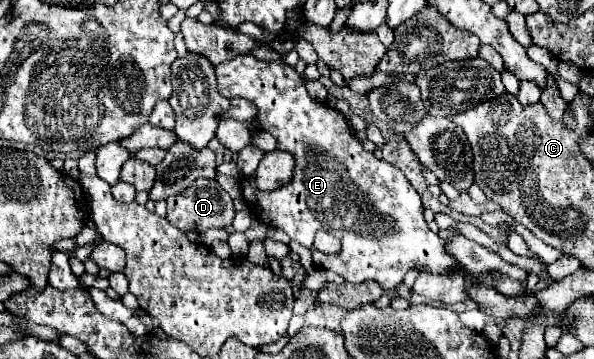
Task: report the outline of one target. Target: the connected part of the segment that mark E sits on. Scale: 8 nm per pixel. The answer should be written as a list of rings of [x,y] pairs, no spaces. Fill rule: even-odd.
[[[240,54],[214,66],[214,72],[218,92],[222,96],[242,96],[252,102],[258,110],[256,118],[260,128],[270,132],[278,140],[276,148],[290,152],[296,162],[290,184],[272,192],[262,192],[256,188],[254,178],[244,178],[242,194],[248,208],[264,224],[284,230],[290,240],[306,248],[312,248],[318,230],[326,230],[340,240],[342,248],[338,254],[312,254],[316,268],[332,270],[352,284],[372,280],[384,290],[394,290],[410,268],[432,274],[444,274],[454,268],[454,274],[470,276],[470,280],[466,280],[468,298],[474,300],[484,314],[492,316],[500,330],[510,318],[534,320],[540,316],[540,302],[534,292],[506,296],[478,282],[446,252],[446,240],[434,234],[424,222],[420,194],[406,176],[392,164],[378,160],[372,152],[366,152],[338,110],[330,108],[326,102],[312,100],[302,76],[292,66]],[[362,220],[368,224],[368,234],[356,232],[362,230]]]

